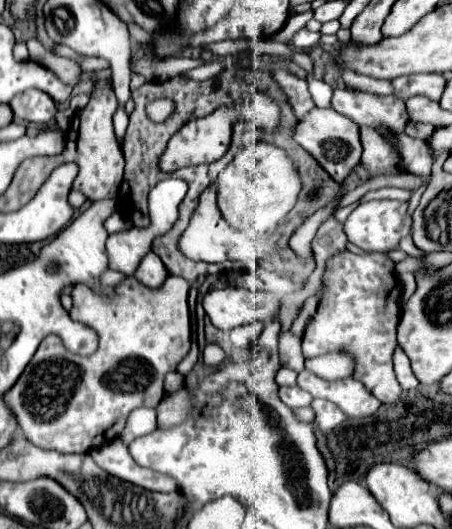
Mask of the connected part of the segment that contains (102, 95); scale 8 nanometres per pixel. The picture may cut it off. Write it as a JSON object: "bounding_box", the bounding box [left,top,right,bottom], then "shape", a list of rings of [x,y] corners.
{"bounding_box":[63,79,123,201],"shape":[[[97,79],[91,91],[89,103],[75,113],[69,133],[67,133],[67,147],[63,151],[63,161],[73,161],[79,165],[79,175],[73,183],[75,191],[81,191],[89,201],[113,199],[117,197],[119,185],[123,181],[123,153],[113,133],[113,115],[119,109],[119,101],[113,93],[111,81]]]}

